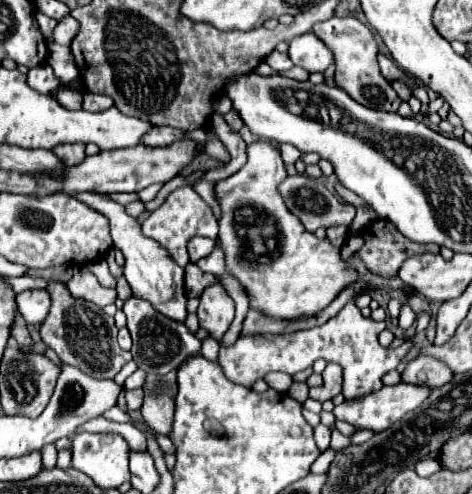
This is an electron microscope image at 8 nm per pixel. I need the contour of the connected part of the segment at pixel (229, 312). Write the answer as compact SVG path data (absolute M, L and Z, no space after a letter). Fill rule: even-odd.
M220 283L208 287L202 293L198 319L200 319L202 329L206 329L216 341L222 341L224 333L228 331L234 319L234 301L230 299L230 295Z

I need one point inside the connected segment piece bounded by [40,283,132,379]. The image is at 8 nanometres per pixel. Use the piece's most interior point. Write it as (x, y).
(82, 335)

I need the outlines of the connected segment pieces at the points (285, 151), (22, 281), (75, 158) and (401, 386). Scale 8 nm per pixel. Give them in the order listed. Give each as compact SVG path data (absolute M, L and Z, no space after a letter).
M280 145L280 153L282 153L282 159L286 165L294 165L302 157L302 153L292 145Z
M2 277L10 287L12 287L12 291L14 293L20 293L20 291L24 291L24 289L44 289L50 281L46 281L46 279L32 279L32 277L16 277L16 279L12 279L12 277Z
M72 143L72 145L60 145L54 149L56 155L60 155L60 161L66 165L66 167L72 167L72 165L80 165L84 159L86 159L86 153L84 153L84 145L82 143Z
M398 383L394 387L382 387L380 391L372 393L372 395L364 395L360 399L348 399L342 405L334 407L334 415L336 419L342 419L350 425L354 425L356 429L372 429L372 431L384 431L388 429L392 423L400 421L408 411L414 411L416 407L420 407L424 403L424 399L428 399L428 395L432 393L432 389L428 385L412 385L412 383Z

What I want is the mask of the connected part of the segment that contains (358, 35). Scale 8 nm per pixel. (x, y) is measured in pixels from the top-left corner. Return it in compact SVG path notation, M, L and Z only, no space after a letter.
M332 17L328 21L316 23L312 27L312 33L334 53L336 83L348 95L352 95L352 99L364 103L364 107L372 107L378 111L398 111L398 95L378 69L378 47L372 31L364 23L360 23L356 17Z

